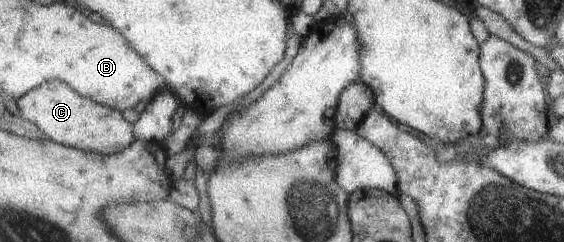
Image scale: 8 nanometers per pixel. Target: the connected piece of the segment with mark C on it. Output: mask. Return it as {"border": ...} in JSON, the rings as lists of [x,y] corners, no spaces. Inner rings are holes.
{"border":[[[59,80],[45,82],[41,88],[16,100],[16,104],[20,114],[35,123],[47,138],[65,146],[93,150],[99,154],[119,154],[125,152],[138,139],[134,132],[134,124],[123,116],[121,110],[83,98],[69,84]]]}

